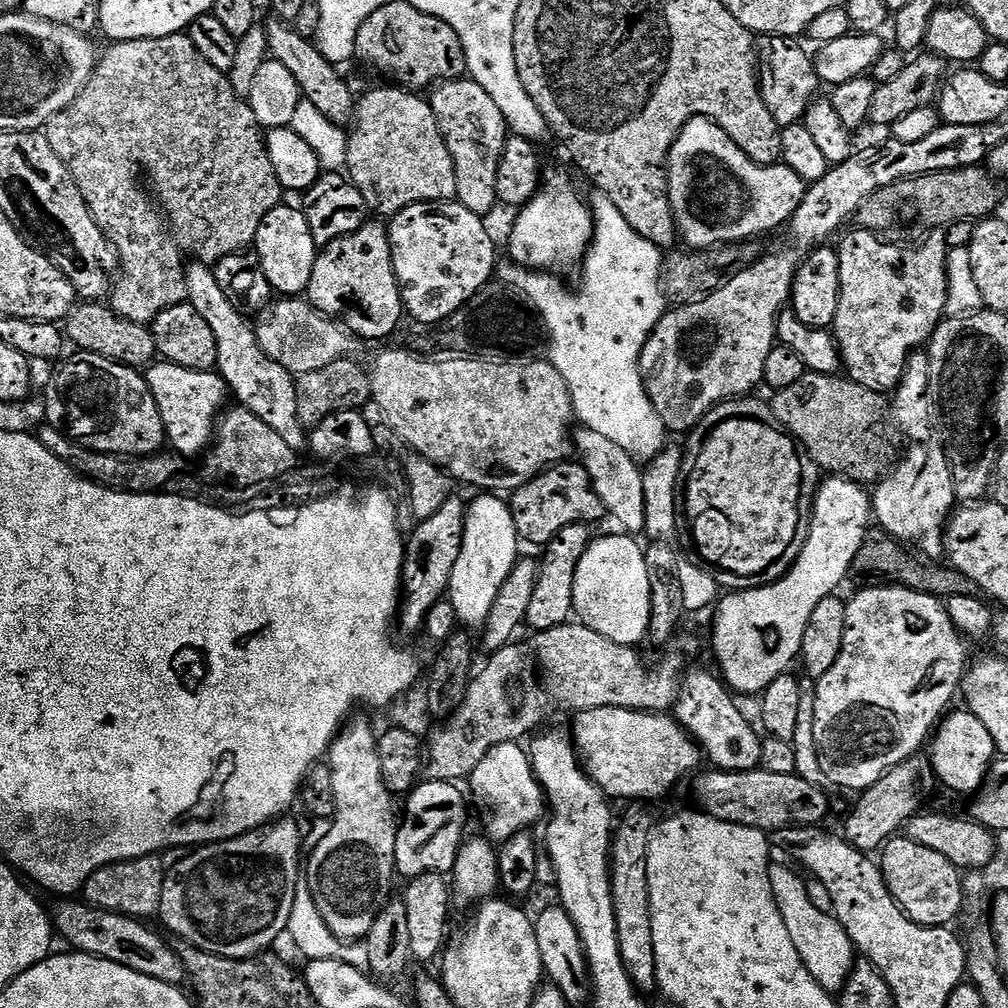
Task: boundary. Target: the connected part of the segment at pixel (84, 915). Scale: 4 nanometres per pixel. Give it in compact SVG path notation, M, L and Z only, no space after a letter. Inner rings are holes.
M64 898L53 913L53 929L66 938L73 951L88 953L104 960L117 962L136 973L146 974L156 981L181 985L185 981L184 967L179 953L152 929L144 926L141 919L107 912L105 908L93 908L76 898Z

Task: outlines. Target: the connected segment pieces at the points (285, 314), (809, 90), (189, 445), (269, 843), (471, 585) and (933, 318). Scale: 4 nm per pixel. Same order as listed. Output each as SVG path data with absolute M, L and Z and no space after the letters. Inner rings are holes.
M280 298L275 301L267 309L265 318L261 324L255 325L256 337L262 346L262 350L266 350L266 354L270 358L274 358L274 362L278 362L287 372L291 372L296 376L302 374L310 374L310 370L322 370L322 366L330 366L330 362L345 359L349 355L348 352L352 348L353 341L350 339L349 333L343 327L340 328L335 319L329 318L323 312L313 308L304 298Z
M761 35L758 40L758 75L762 98L766 102L766 110L774 114L774 122L781 130L792 124L803 121L806 110L817 99L816 92L822 83L813 64L813 57L808 56L801 41L787 36Z
M156 362L147 369L148 388L158 402L158 414L162 414L162 426L171 451L185 458L199 457L211 445L218 427L218 417L230 400L228 383L220 373L186 370L177 364Z
M288 819L274 820L238 838L197 847L181 855L184 857L173 868L171 865L167 869L158 920L177 936L177 941L193 944L198 950L206 950L222 958L248 960L269 951L272 943L287 933L296 888L302 882L300 828Z
M496 494L477 496L480 497L468 504L462 554L458 554L458 562L454 562L454 574L450 574L446 593L447 603L452 605L457 621L468 630L483 629L494 610L494 598L498 598L498 590L502 590L502 582L506 582L522 549L511 507L505 501L503 504L500 501L503 499Z
M855 230L856 232L845 231L843 233L844 241L838 244L838 282L840 283L840 297L838 298L838 314L836 320L832 323L831 331L836 338L836 345L840 347L840 363L847 379L858 382L875 392L885 394L895 393L896 387L900 385L900 379L904 377L904 371L908 365L908 360L912 353L923 349L931 340L934 330L940 325L941 320L945 319L945 308L948 300L948 274L947 274L947 256L949 249L942 243L939 235L932 236L928 240L925 248L895 248L895 243L885 242L875 232L865 232Z

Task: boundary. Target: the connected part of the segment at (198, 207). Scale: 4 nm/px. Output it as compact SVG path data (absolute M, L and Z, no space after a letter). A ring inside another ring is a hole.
M187 33L167 35L166 38L160 39L121 40L113 43L111 47L112 49L105 56L103 53L99 57L94 74L88 85L82 90L82 94L78 94L75 102L66 110L59 112L46 126L46 135L50 146L54 146L54 154L58 154L58 158L62 158L62 162L70 170L72 177L75 178L78 190L82 190L82 198L86 198L86 206L93 218L98 222L101 230L108 235L109 240L116 247L116 253L120 256L122 275L111 293L110 307L119 316L124 316L128 320L151 325L156 316L162 314L162 310L175 304L185 303L188 295L188 287L184 285L186 259L184 260L183 254L180 253L180 248L193 252L196 255L193 257L199 263L209 266L215 266L223 256L235 256L243 253L247 249L244 247L247 244L249 247L255 241L266 214L270 214L270 210L280 207L282 189L278 182L278 174L274 174L274 165L270 162L265 129L256 120L249 101L235 93L234 86L231 85L229 77L225 73L220 72L214 66L210 66L210 62L206 62L206 58L202 58L202 54L198 52L198 46L194 44ZM136 167L144 168L145 174L152 179L152 184L156 187L157 194L160 195L160 204L164 207L169 222L172 223L173 237L168 233L163 218L156 213L151 198L144 193L143 186L136 181L136 176L132 173Z

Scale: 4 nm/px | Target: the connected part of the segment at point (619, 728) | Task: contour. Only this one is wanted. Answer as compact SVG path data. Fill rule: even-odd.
M602 706L598 710L590 710L589 712L577 712L574 719L576 720L570 727L570 735L572 742L576 746L576 755L580 757L588 777L594 781L604 792L605 796L616 800L628 800L624 802L644 802L640 800L660 800L663 796L668 796L676 788L676 783L679 780L687 781L693 774L699 773L700 760L702 764L702 753L699 744L693 740L692 736L686 731L679 722L677 722L671 715L668 714L653 714L651 712L635 712L629 708L615 708L614 706Z

